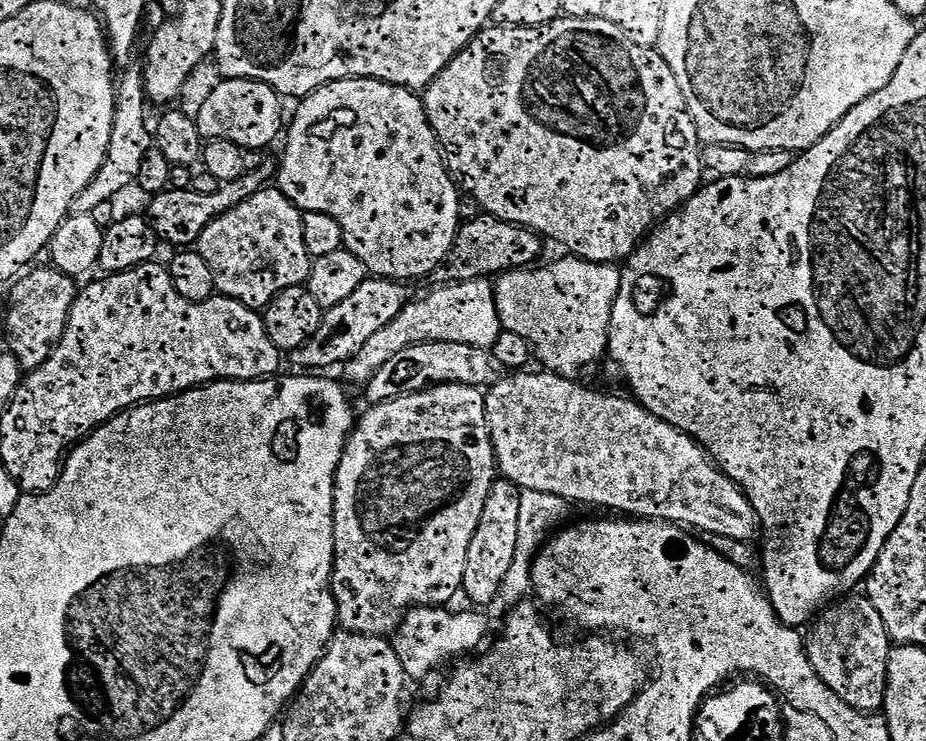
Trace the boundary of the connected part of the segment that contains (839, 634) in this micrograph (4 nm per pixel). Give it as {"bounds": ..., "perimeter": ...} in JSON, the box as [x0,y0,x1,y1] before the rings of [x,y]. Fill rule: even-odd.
{"bounds":[807,600,894,714],"perimeter":[[[847,600],[833,603],[815,621],[816,629],[807,645],[808,655],[822,679],[840,693],[851,708],[861,714],[876,714],[884,699],[890,696],[894,641],[888,633],[883,611],[877,605],[875,608],[868,600]]]}

